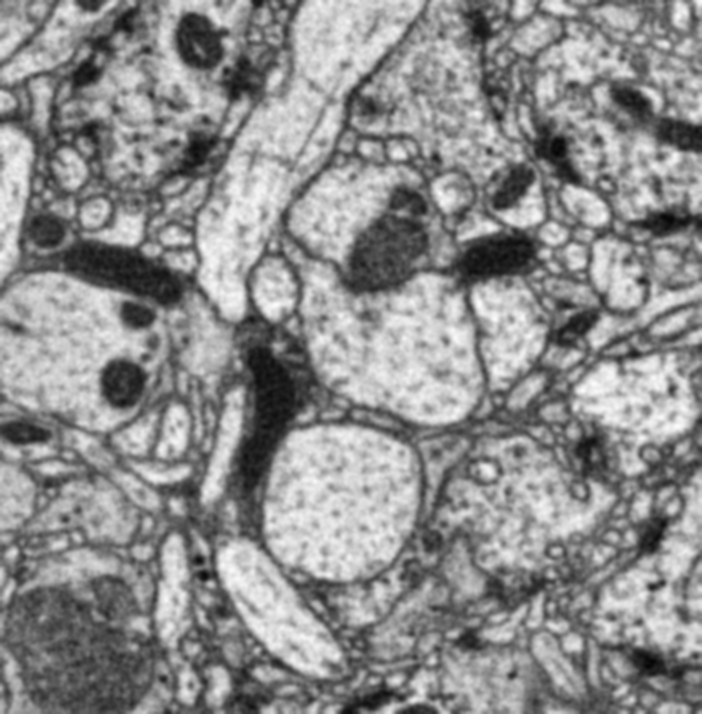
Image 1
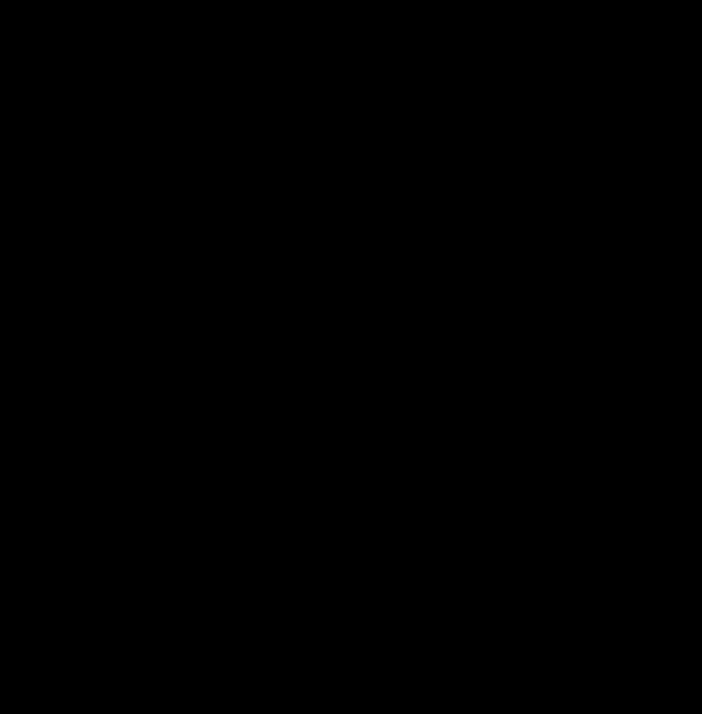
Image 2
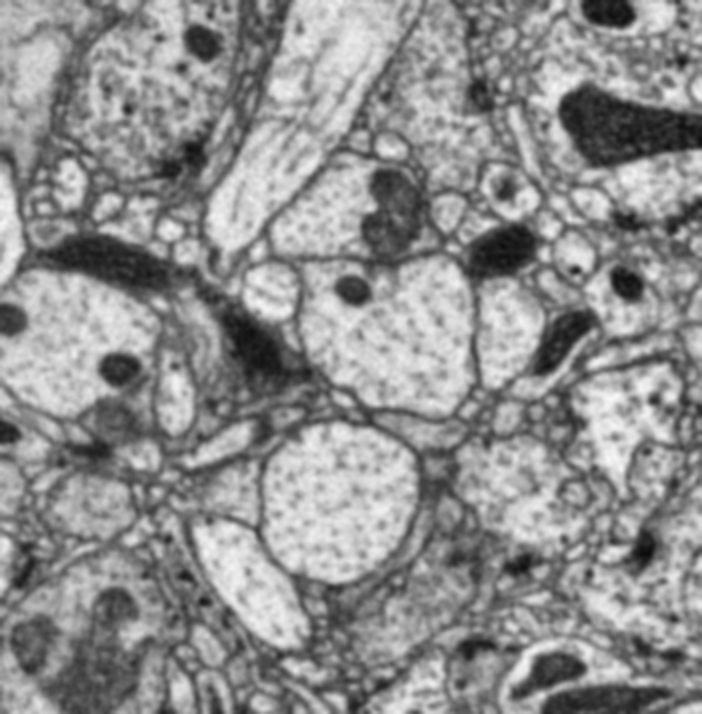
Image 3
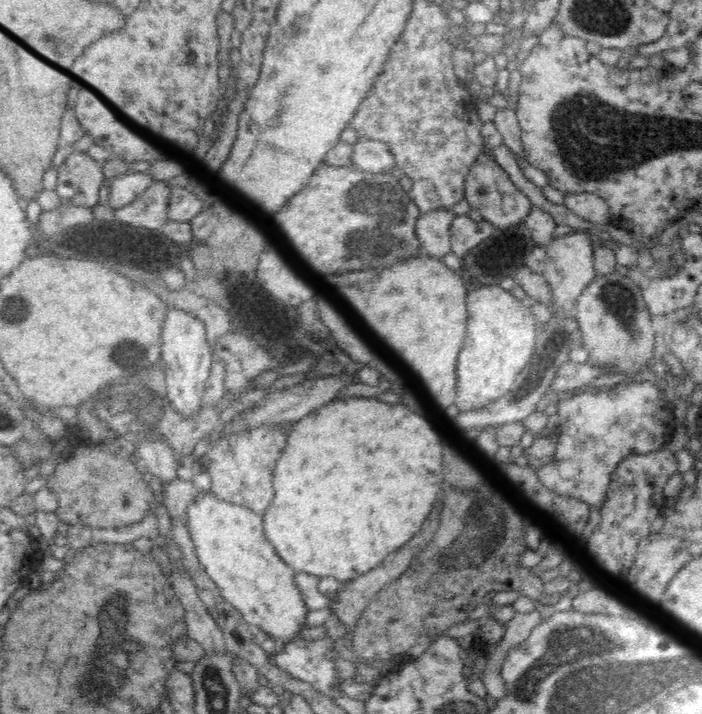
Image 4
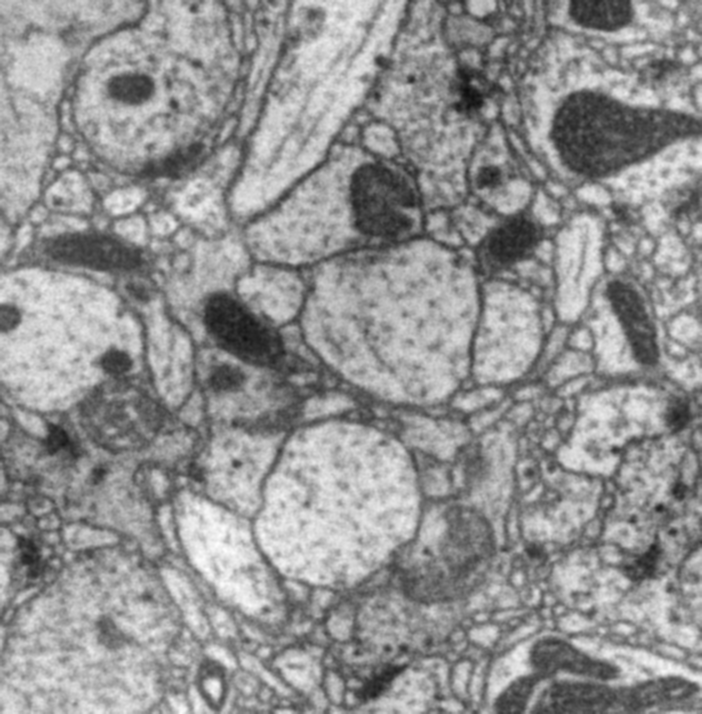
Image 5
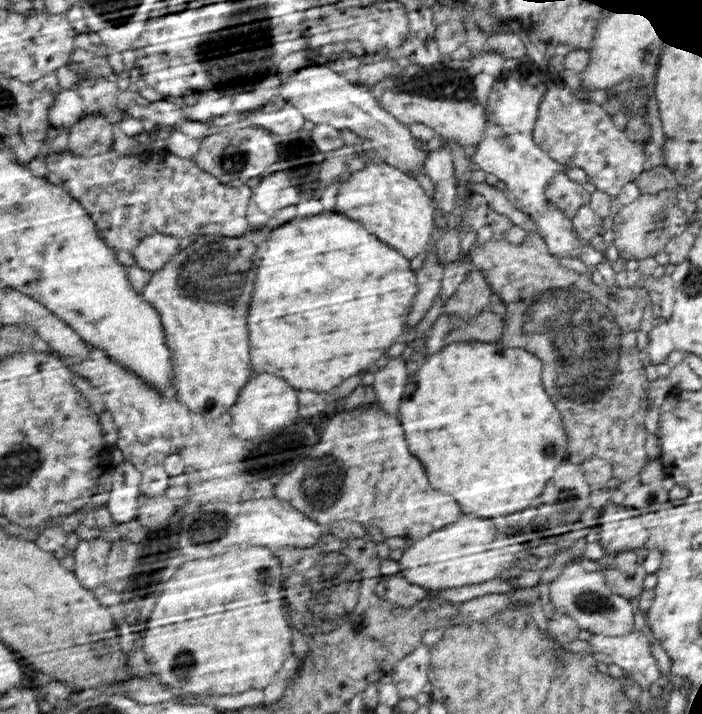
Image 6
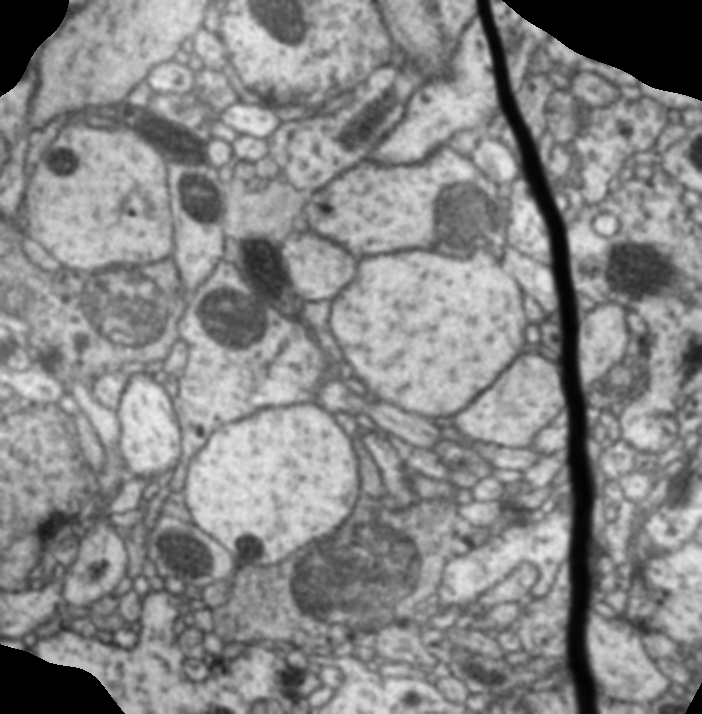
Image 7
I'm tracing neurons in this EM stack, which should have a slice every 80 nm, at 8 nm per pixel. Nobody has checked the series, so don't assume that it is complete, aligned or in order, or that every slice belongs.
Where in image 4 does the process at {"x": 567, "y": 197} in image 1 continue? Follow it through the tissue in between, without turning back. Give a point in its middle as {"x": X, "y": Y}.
{"x": 592, "y": 207}

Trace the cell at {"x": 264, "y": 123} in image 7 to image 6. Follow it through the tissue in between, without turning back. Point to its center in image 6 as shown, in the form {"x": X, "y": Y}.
{"x": 122, "y": 500}

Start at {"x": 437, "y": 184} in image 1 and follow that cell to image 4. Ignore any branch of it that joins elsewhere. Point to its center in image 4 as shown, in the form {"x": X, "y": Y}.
{"x": 433, "y": 229}

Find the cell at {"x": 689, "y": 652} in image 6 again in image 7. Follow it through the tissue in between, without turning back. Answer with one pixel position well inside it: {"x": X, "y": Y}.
{"x": 146, "y": 688}

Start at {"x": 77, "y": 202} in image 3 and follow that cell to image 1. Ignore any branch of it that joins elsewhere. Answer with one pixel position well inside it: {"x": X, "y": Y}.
{"x": 71, "y": 170}

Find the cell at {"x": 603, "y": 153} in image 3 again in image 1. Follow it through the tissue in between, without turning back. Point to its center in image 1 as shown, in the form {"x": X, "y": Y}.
{"x": 681, "y": 165}

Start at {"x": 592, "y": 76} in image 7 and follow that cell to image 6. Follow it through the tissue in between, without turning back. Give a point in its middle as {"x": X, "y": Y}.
{"x": 65, "y": 113}

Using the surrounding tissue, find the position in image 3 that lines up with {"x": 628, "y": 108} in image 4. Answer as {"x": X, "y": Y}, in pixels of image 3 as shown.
{"x": 634, "y": 101}

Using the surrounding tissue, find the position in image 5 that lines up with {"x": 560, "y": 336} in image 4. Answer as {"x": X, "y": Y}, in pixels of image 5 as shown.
{"x": 570, "y": 325}

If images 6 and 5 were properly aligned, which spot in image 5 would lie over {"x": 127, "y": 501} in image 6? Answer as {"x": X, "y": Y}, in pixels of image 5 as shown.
{"x": 133, "y": 204}

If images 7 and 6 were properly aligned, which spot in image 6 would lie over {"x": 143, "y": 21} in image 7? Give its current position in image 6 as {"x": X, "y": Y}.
{"x": 36, "y": 600}

